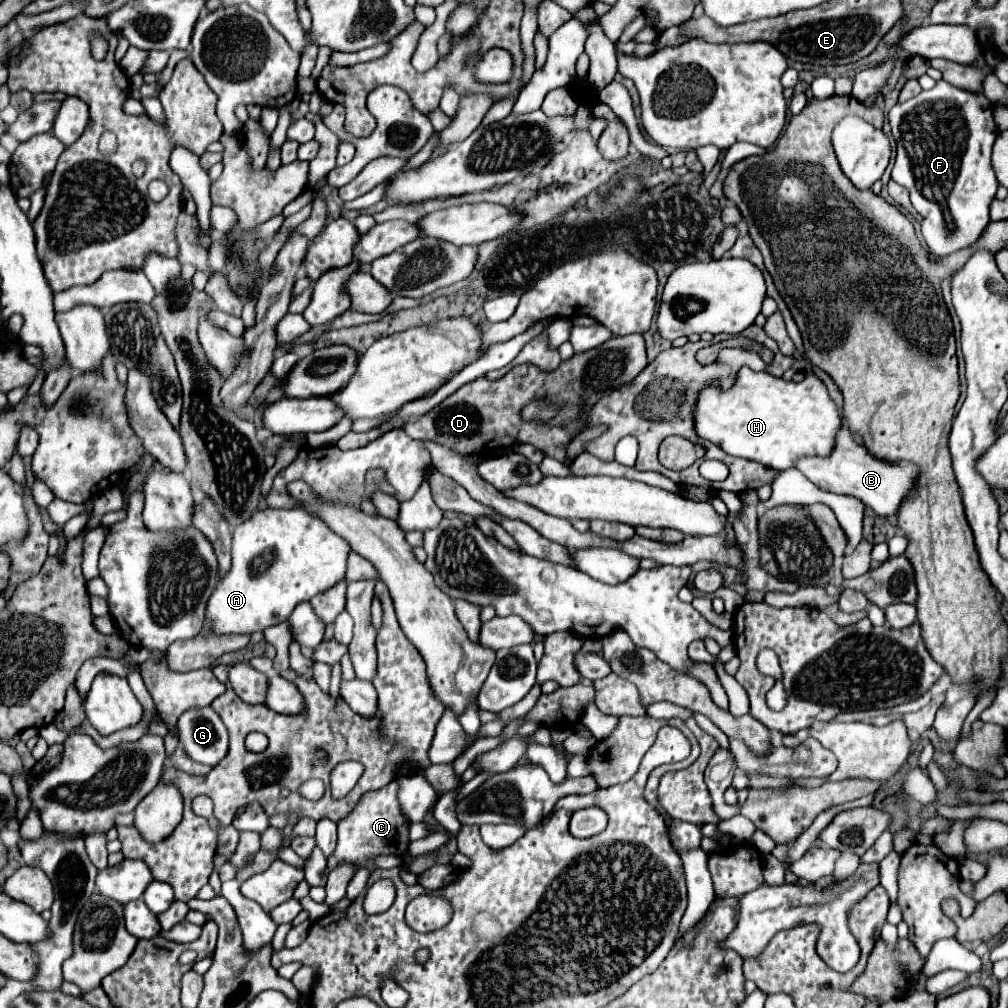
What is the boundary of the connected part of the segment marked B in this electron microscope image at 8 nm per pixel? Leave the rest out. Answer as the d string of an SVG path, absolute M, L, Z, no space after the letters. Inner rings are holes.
M841 426L835 436L835 450L827 458L799 458L795 462L795 468L811 480L817 488L833 492L833 494L845 494L845 496L855 496L859 498L869 510L873 510L879 516L895 516L899 504L911 490L911 486L917 482L919 468L913 466L911 462L883 462L877 460L867 452L865 446L857 444L853 434L849 432L847 426Z

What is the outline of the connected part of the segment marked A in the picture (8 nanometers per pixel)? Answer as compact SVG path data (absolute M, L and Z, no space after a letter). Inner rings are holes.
M303 508L255 512L233 532L233 566L217 582L207 604L205 630L211 628L215 634L253 634L285 622L297 604L343 580L349 552L351 548L341 536Z

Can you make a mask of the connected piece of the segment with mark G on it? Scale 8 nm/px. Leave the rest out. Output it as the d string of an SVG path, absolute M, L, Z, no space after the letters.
M211 706L185 710L177 722L177 734L183 750L195 762L215 766L227 754L229 734Z

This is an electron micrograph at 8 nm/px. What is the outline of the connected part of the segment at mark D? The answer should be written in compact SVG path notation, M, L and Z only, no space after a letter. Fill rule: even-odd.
M639 334L613 336L603 346L591 348L583 354L575 354L551 372L539 370L535 364L519 364L513 366L499 380L489 382L487 378L477 378L461 386L431 412L419 416L413 422L407 422L403 430L415 440L443 442L443 446L449 446L461 454L479 454L481 450L501 450L507 446L529 442L545 456L565 462L571 436L585 424L581 406L591 408L601 396L609 394L615 388L621 388L623 384L629 384L647 364L645 340ZM533 396L547 398L555 404L565 402L567 406L547 424L527 422L523 426L521 408Z

